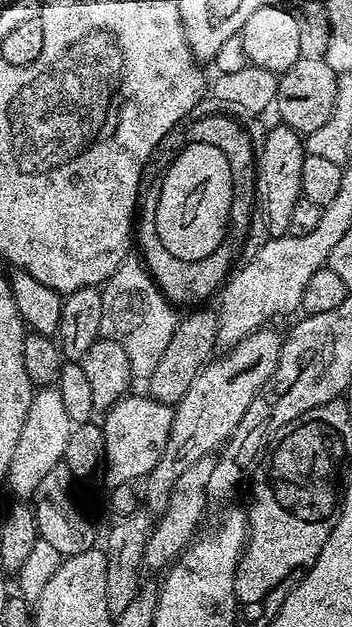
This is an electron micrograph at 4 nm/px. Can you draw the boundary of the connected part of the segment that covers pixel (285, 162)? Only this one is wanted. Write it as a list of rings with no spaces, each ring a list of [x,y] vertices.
[[[277,125],[266,135],[266,140],[260,143],[257,152],[258,161],[258,193],[256,196],[256,211],[262,214],[262,223],[266,226],[266,235],[279,239],[290,230],[292,209],[296,209],[296,201],[302,198],[300,171],[304,169],[304,157],[307,151],[303,136],[285,125]]]

